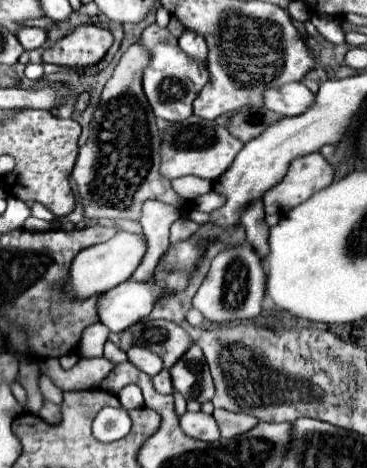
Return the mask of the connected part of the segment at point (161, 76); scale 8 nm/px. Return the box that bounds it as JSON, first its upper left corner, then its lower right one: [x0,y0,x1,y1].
[141,24,209,122]

